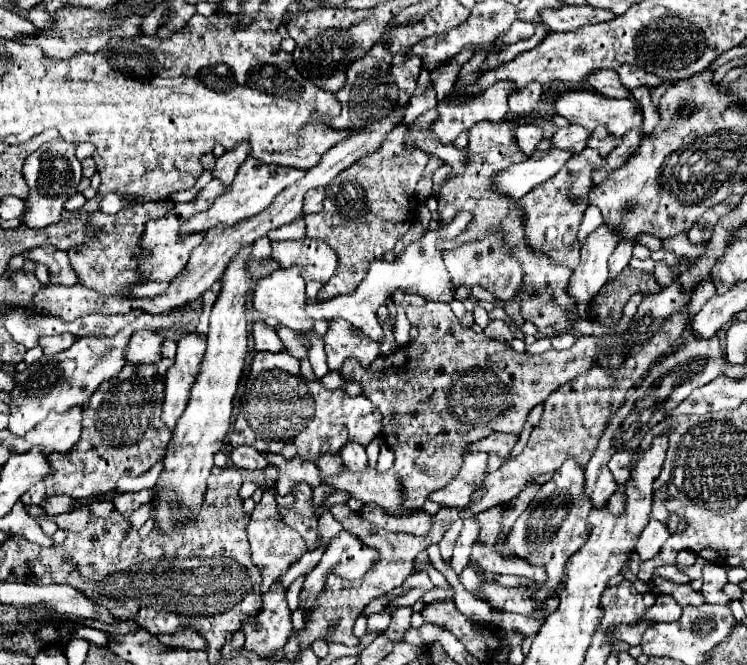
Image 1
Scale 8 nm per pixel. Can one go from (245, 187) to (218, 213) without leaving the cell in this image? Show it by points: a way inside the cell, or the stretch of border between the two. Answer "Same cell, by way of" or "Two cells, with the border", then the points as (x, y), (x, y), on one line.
Same cell, by way of (235, 190)

